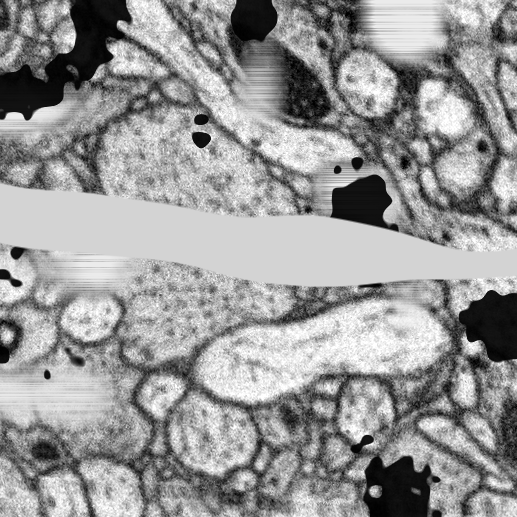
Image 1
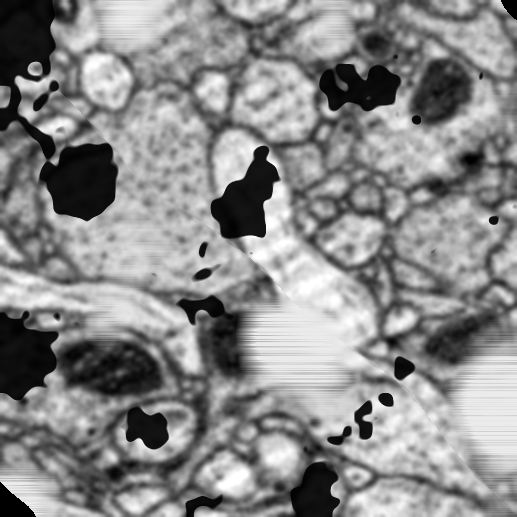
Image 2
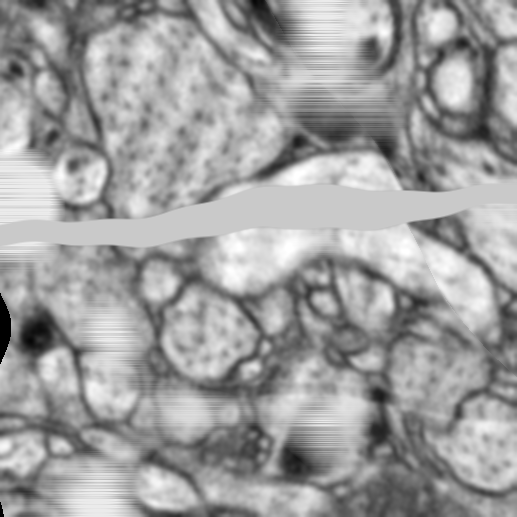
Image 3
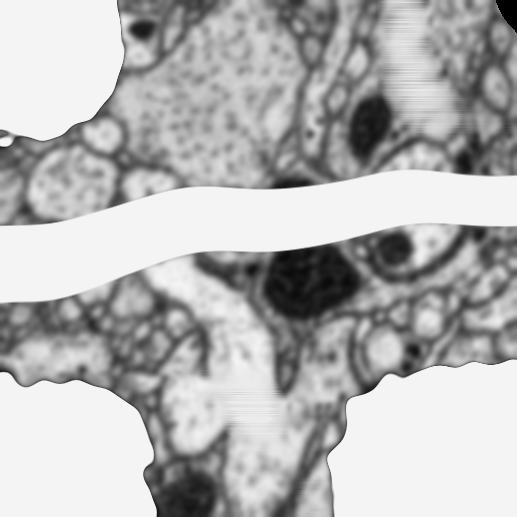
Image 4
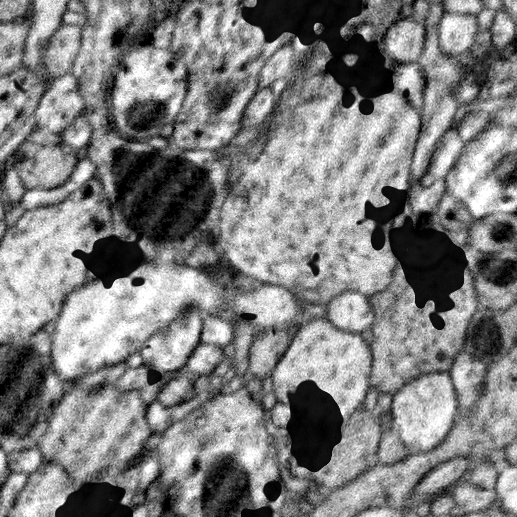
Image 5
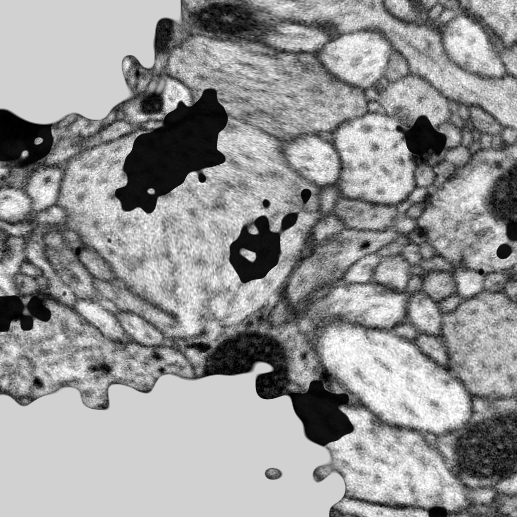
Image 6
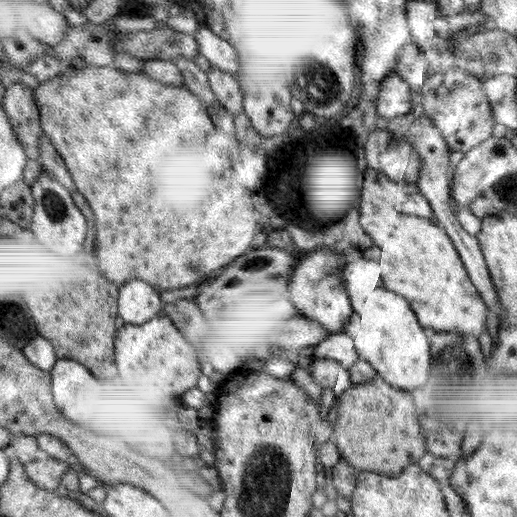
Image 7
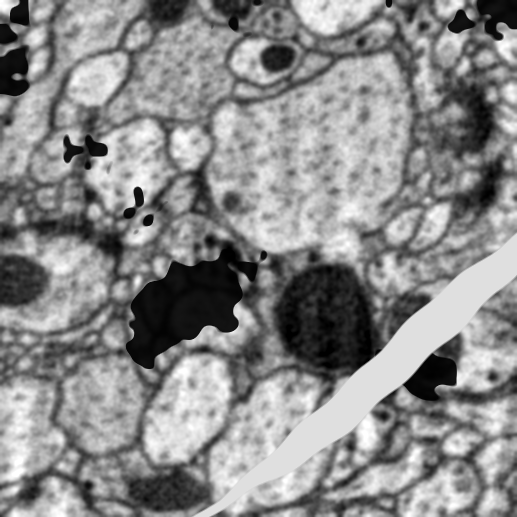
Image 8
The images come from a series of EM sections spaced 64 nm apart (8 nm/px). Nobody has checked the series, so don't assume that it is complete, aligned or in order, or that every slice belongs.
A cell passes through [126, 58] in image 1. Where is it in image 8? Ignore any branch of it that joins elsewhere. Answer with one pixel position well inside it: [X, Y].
[449, 44]

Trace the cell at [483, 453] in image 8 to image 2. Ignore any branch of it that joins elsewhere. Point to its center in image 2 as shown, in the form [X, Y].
[167, 515]

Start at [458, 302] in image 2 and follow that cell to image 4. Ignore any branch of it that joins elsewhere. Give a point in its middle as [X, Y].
[159, 455]

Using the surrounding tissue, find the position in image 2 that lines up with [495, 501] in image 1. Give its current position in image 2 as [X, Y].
[512, 278]

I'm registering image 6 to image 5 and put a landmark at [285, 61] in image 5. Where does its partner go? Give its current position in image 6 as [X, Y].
[85, 301]

